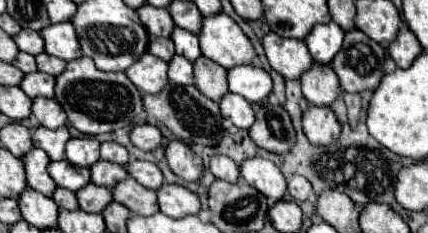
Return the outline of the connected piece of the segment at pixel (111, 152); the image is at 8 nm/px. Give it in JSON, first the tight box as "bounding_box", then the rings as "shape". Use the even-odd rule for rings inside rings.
{"bounding_box":[101,142,129,166],"shape":[[[103,142],[103,144],[101,144],[101,158],[125,166],[127,160],[129,160],[129,154],[127,154],[127,150],[125,150],[121,144],[117,144],[117,142]]]}

